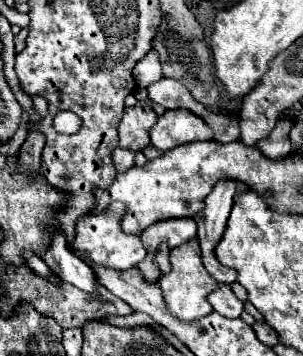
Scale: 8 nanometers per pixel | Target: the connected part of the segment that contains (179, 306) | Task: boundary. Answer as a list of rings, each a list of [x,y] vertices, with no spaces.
[[[197,238],[171,250],[171,272],[163,274],[159,278],[159,286],[163,290],[163,296],[165,296],[169,310],[179,320],[197,320],[197,318],[203,318],[203,316],[213,312],[211,304],[207,302],[207,296],[211,290],[215,290],[219,286],[219,282],[201,264],[201,250],[199,250]]]

